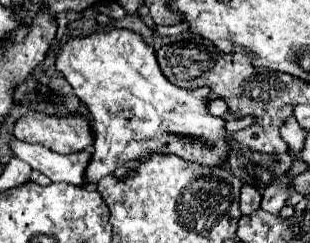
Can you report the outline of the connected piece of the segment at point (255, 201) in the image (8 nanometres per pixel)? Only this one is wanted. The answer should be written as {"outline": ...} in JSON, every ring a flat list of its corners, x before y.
{"outline":[[244,184,242,186,242,196,240,196,240,212,250,214,258,210,262,204,262,194,256,184]]}

